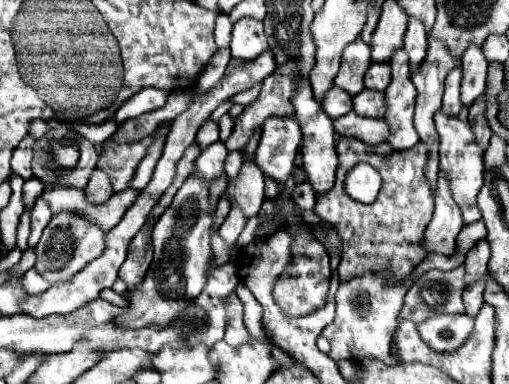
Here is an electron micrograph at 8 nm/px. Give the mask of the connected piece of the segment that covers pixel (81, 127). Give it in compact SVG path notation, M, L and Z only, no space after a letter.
M106 120L104 124L66 124L66 126L72 128L72 130L76 130L76 132L80 132L86 140L94 142L96 146L118 130L118 126L116 126L114 120Z

